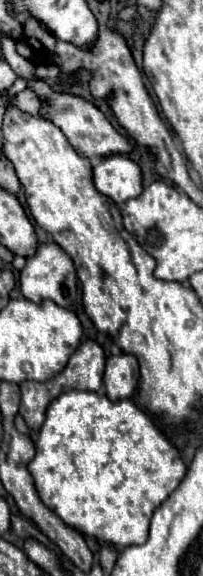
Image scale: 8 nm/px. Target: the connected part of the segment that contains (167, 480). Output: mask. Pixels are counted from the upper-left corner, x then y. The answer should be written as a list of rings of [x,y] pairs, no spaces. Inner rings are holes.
[[[70,390],[54,398],[36,440],[36,456],[28,462],[36,492],[44,506],[80,534],[114,546],[144,544],[156,508],[176,490],[186,474],[178,450],[166,440],[154,420],[130,400],[112,402],[98,392]]]

